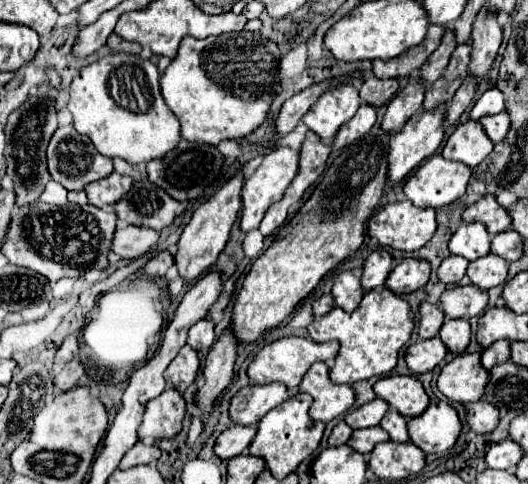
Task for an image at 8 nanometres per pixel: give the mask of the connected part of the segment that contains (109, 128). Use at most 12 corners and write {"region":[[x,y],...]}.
{"region":[[113,53],[71,83],[101,155],[161,159],[181,139],[157,65]]}

